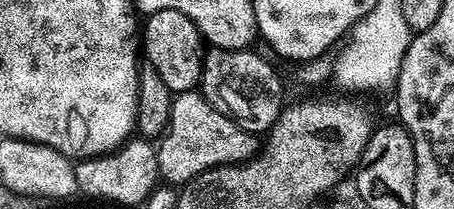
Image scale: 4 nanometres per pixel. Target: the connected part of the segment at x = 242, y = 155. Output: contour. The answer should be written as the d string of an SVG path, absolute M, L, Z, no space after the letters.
M200 91L179 92L173 97L171 118L157 146L158 173L164 181L181 186L209 168L242 164L258 151L258 137L240 128L231 117L212 108Z

